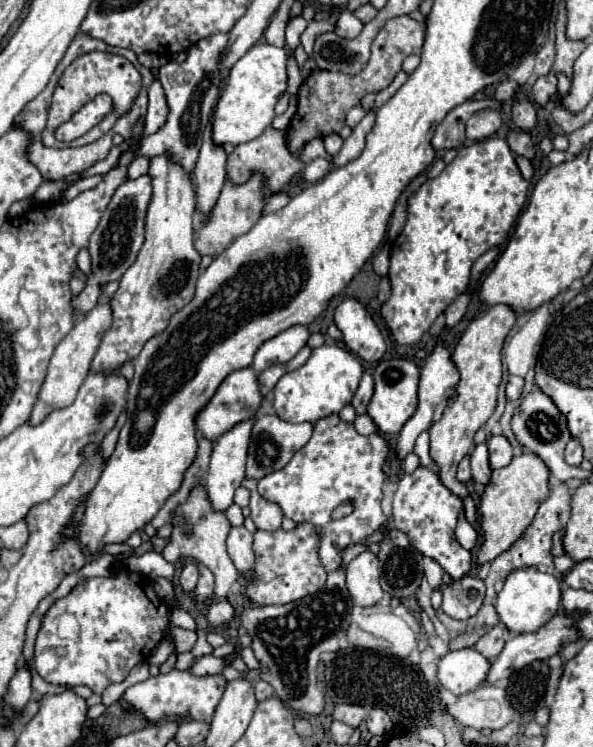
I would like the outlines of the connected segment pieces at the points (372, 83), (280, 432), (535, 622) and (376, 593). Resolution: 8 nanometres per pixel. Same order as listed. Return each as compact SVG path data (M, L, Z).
M410 16L390 18L382 26L378 36L374 38L370 60L362 72L358 72L358 74L326 72L326 70L312 72L298 92L298 112L286 130L288 150L298 152L312 138L324 138L324 136L334 134L334 132L338 134L340 128L344 126L346 112L352 106L360 104L364 94L378 92L378 90L386 88L392 82L392 78L400 72L402 60L410 54L420 54L422 44L424 44L424 32L426 32L426 24L416 22Z
M262 414L254 420L254 428L252 428L252 436L250 436L250 448L248 448L248 464L246 464L246 476L260 480L262 476L276 472L280 468L284 468L292 456L308 444L310 436L312 436L314 426L310 422L300 422L300 424L292 424L282 420L278 414Z
M534 568L528 570L514 570L504 580L504 588L498 594L496 612L504 626L514 634L528 634L538 632L560 608L560 594L562 586L560 580L548 572L538 572Z
M362 552L346 566L346 586L356 606L374 606L382 598L378 558L372 552Z

